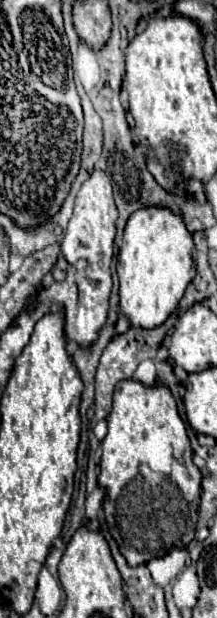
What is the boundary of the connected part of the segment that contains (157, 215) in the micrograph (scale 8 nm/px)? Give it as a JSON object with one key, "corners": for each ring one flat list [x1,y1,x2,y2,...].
{"corners":[[146,207,130,215,124,229,124,241,118,251,118,281,120,281,120,313,130,321,130,327,156,329,178,307,188,283,194,279,194,241,182,217,170,209]]}

